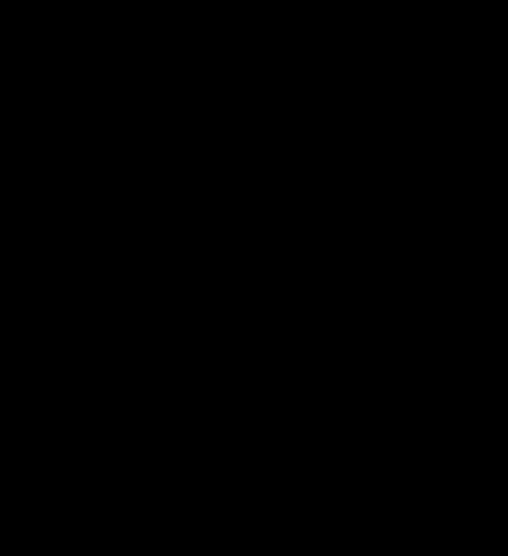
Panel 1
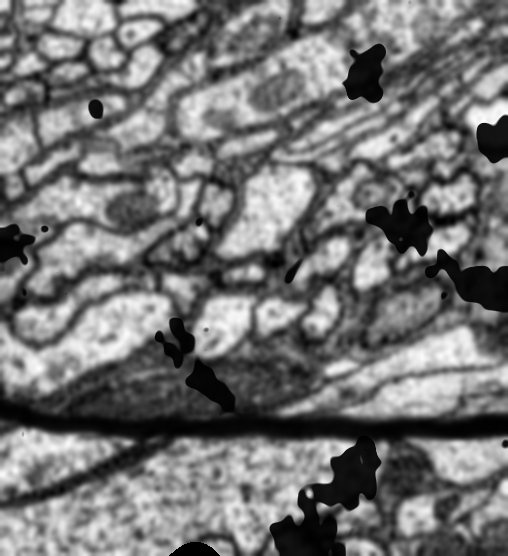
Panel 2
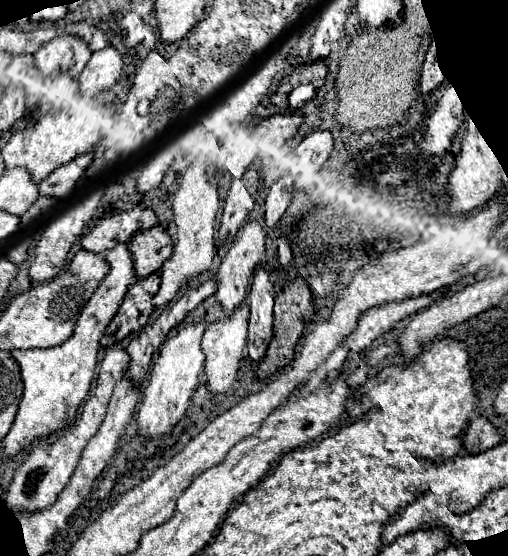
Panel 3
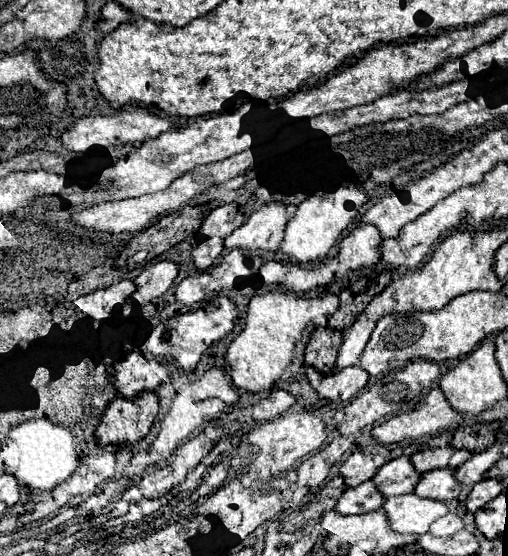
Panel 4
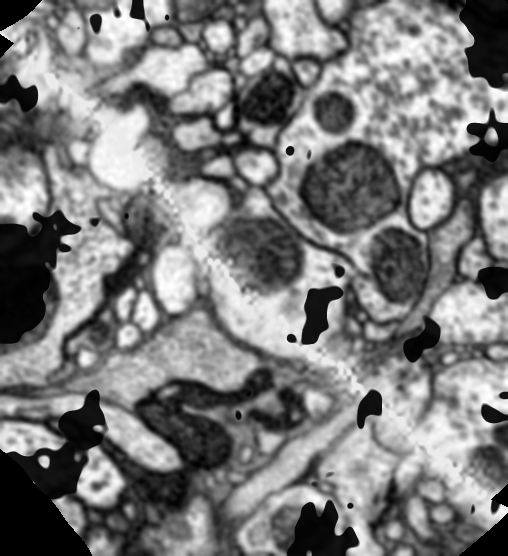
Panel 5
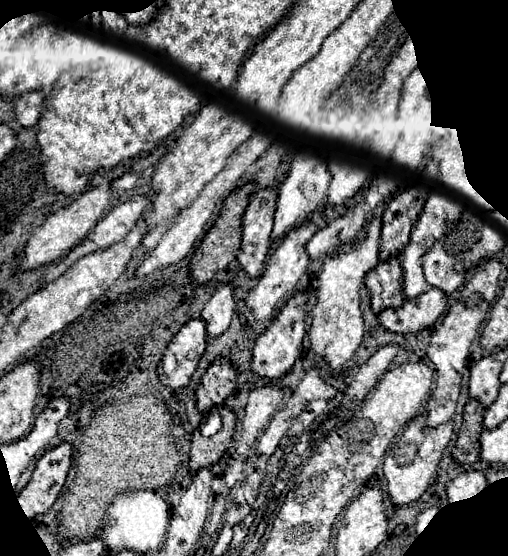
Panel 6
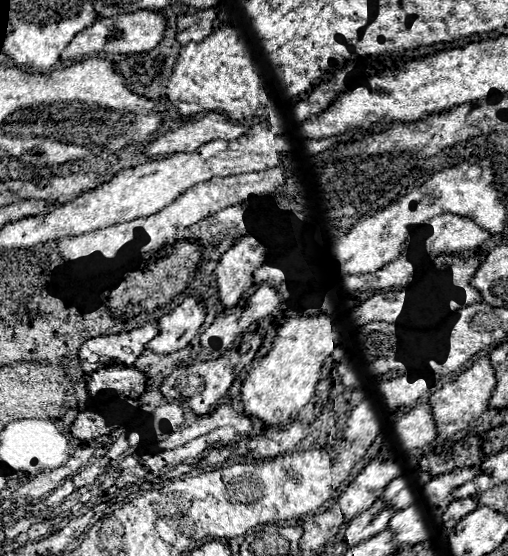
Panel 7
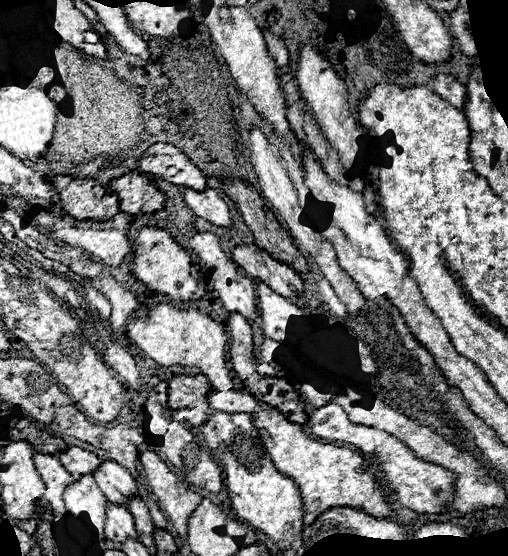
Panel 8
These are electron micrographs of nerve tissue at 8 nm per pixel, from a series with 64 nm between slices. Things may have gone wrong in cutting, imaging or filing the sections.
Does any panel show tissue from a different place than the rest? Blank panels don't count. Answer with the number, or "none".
5

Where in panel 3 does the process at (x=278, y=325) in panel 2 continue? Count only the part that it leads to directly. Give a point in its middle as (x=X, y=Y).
(x=220, y=347)

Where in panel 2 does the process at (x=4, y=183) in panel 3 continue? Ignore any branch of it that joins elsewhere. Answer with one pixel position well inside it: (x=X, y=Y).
(x=88, y=16)

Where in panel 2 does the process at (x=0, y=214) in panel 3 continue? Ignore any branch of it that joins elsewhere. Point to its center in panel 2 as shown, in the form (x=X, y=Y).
(x=56, y=46)

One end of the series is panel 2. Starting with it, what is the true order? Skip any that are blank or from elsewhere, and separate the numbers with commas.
2, 7, 4, 8, 6, 3

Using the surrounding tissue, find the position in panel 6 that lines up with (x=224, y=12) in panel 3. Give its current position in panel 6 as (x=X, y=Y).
(x=327, y=518)

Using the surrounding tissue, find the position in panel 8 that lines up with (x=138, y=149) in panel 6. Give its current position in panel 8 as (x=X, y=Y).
(x=381, y=186)

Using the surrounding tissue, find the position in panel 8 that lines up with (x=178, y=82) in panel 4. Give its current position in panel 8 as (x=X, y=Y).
(x=417, y=183)

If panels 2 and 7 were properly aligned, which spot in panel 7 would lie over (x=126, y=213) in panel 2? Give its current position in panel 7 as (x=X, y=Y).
(x=371, y=343)

